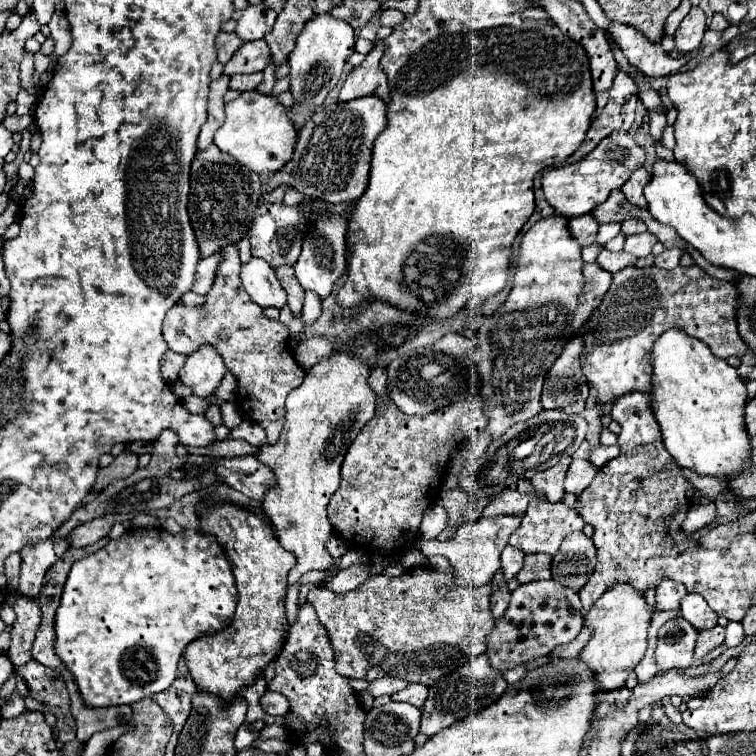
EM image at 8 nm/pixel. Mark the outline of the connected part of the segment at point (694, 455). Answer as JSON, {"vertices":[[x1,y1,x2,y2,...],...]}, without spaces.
{"vertices":[[675,328,657,338,649,360,653,366,651,408,669,454,697,474,733,478,741,472,751,462,751,446,743,422,747,390,737,368,715,358,705,342]]}

